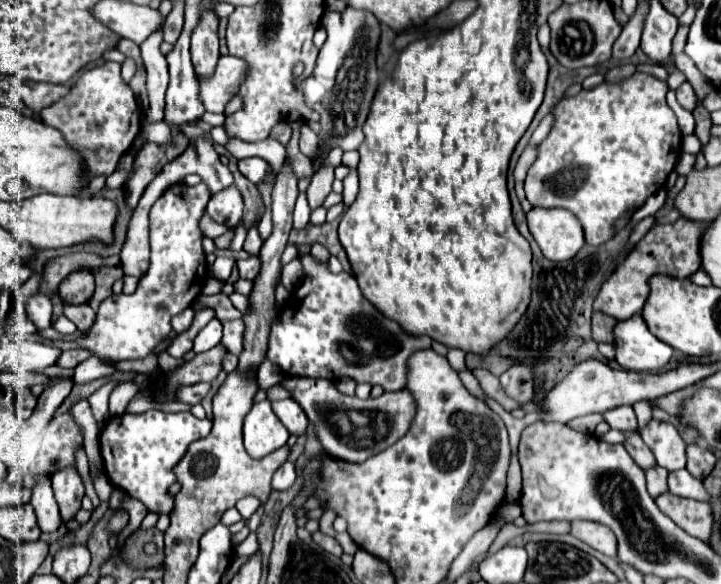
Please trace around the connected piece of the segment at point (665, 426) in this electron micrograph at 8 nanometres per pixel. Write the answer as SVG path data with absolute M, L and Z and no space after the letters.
M651 420L647 424L647 428L641 432L641 438L651 448L651 452L655 454L659 466L667 468L669 472L685 468L687 444L683 442L683 438L679 436L679 432L675 430L673 424Z

